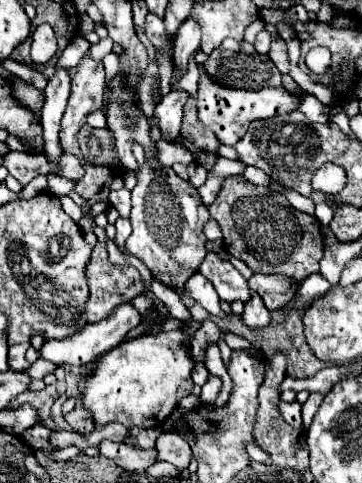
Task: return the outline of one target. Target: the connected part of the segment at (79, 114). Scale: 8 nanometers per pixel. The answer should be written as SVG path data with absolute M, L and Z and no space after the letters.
M85 55L77 65L77 73L71 83L71 97L65 115L61 119L61 133L59 133L63 151L75 153L81 161L85 159L79 151L77 133L87 123L87 115L103 105L103 87L105 87L103 63Z

